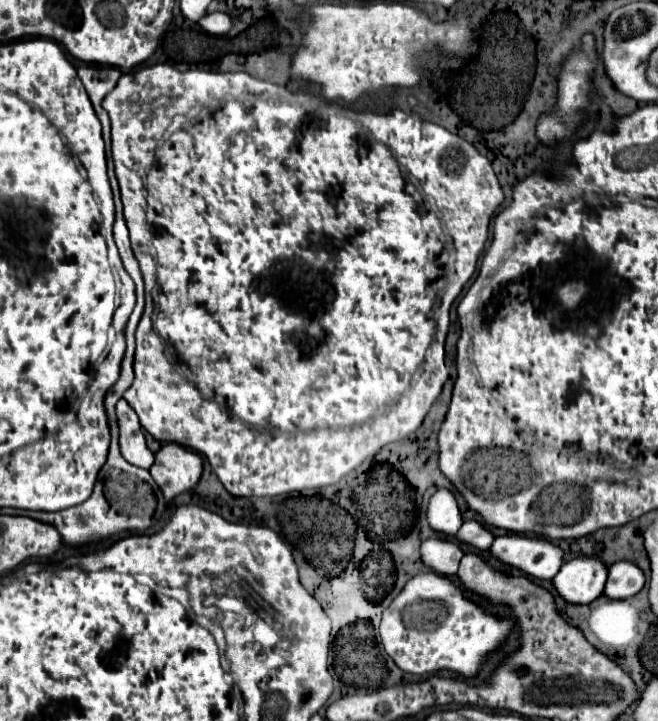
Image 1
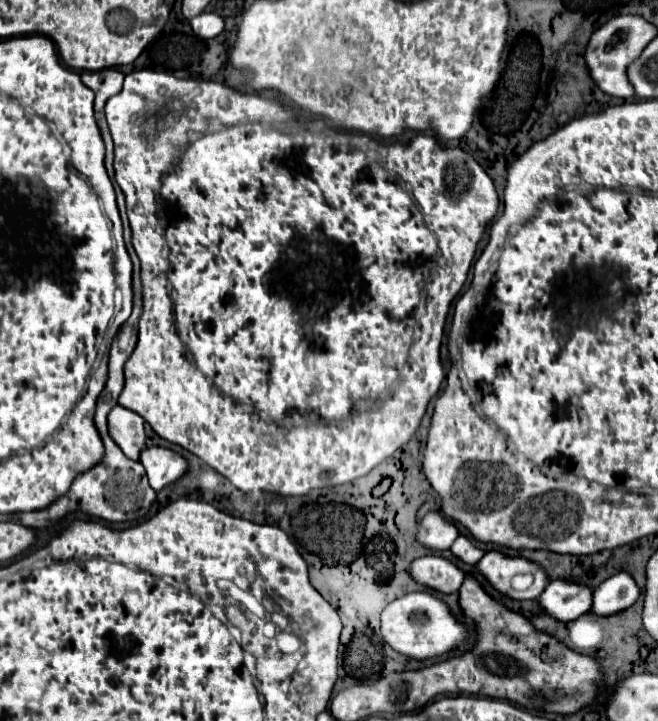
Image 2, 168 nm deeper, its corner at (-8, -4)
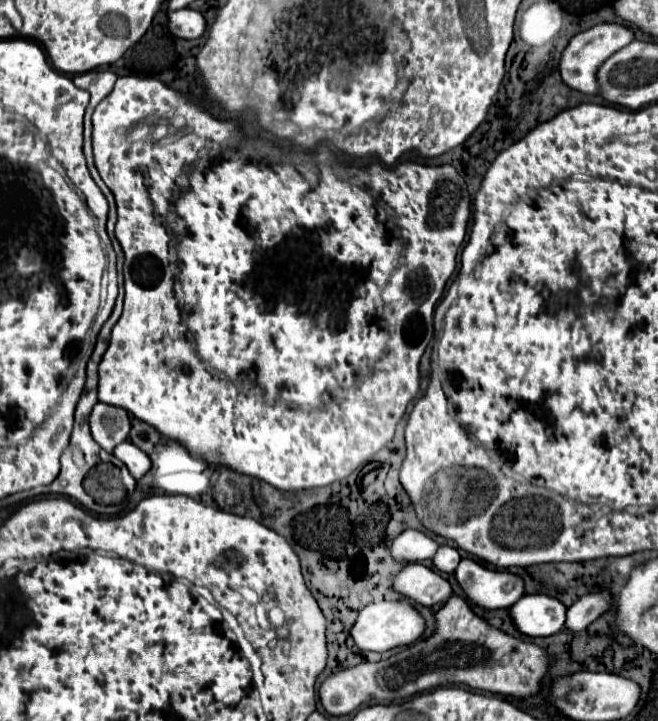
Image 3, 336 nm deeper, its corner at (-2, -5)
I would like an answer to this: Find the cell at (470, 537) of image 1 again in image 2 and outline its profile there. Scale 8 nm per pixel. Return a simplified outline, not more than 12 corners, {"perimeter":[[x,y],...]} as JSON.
{"perimeter":[[468,536],[452,544],[454,556],[466,564],[478,564],[486,554]]}

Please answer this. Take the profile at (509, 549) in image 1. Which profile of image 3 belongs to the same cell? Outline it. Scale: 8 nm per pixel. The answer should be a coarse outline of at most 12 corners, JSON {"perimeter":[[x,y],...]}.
{"perimeter":[[462,559],[454,577],[482,609],[508,609],[524,595],[518,575]]}

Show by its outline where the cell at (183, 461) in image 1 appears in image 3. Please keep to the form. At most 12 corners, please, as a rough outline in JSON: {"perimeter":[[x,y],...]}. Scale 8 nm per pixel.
{"perimeter":[[128,441],[116,445],[112,455],[126,463],[130,475],[140,479],[150,459]]}

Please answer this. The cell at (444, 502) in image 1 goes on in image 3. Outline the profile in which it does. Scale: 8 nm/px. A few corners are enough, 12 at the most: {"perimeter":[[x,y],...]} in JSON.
{"perimeter":[[406,529],[392,541],[394,561],[432,559],[438,543]]}

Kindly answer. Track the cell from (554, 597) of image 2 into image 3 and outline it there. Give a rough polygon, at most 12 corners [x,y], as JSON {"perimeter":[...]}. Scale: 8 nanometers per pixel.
{"perimeter":[[524,595],[508,615],[528,637],[558,633],[566,607],[550,595]]}

